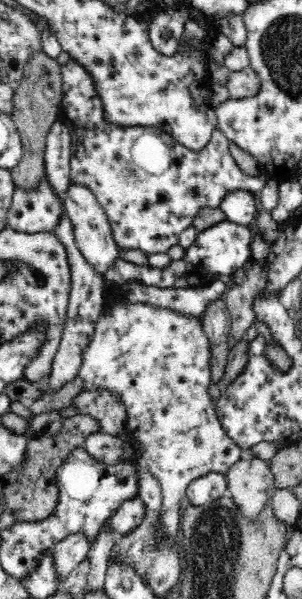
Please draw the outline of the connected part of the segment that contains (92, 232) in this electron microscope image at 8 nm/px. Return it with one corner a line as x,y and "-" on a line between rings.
73,184
67,195
64,197
64,204
73,228
75,228
75,237
77,247
85,260
99,273
104,274
110,267
113,267
118,261
118,250
114,245
113,236
110,234
110,226
106,224
106,216
95,202
89,189

